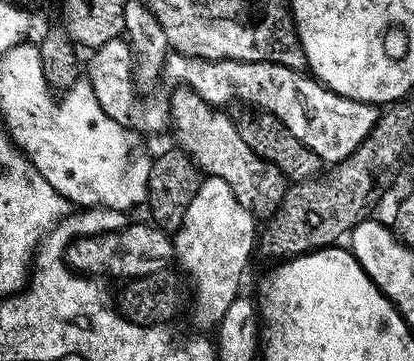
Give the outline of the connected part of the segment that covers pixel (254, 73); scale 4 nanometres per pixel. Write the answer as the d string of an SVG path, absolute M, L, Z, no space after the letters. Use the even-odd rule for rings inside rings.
M170 54L166 58L164 72L166 76L170 75L176 83L187 84L194 91L191 93L203 104L222 110L227 107L225 104L242 99L255 104L258 112L270 112L294 139L304 142L304 146L312 149L326 166L333 166L351 156L362 145L364 138L368 138L368 134L374 128L374 123L380 115L375 105L341 96L305 71L294 71L288 66L269 64L266 61L203 60L200 57Z

